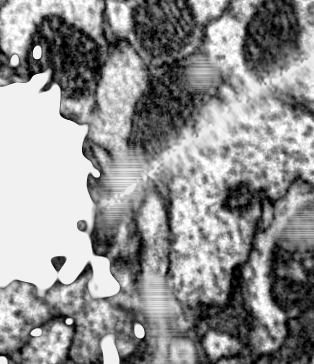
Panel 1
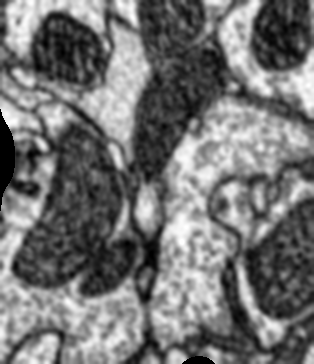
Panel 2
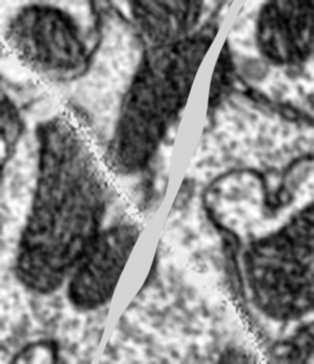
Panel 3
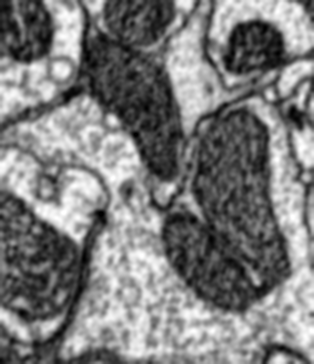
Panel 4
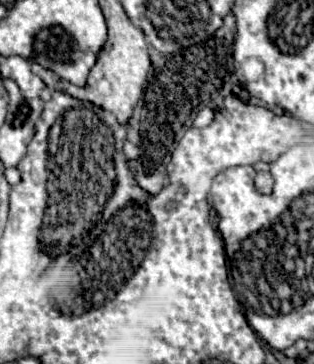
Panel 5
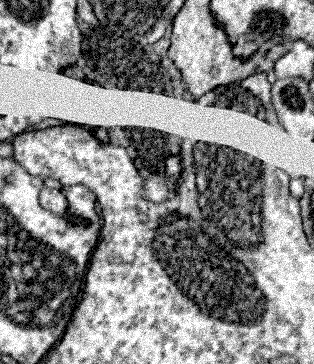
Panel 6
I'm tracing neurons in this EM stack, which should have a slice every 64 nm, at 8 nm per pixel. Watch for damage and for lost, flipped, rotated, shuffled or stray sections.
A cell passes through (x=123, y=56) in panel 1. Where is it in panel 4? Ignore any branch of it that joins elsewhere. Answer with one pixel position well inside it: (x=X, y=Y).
(x=196, y=89)

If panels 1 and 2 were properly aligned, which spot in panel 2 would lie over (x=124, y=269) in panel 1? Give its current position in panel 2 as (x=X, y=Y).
(x=117, y=274)

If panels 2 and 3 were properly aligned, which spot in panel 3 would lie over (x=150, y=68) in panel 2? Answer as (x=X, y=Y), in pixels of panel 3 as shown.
(x=142, y=60)

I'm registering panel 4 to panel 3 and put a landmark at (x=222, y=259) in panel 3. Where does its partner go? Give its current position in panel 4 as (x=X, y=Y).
(x=93, y=261)

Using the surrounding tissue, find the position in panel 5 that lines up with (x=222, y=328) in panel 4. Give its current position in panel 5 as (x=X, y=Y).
(x=91, y=328)

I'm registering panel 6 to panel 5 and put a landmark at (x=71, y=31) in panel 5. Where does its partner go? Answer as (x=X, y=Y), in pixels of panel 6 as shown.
(x=245, y=16)

